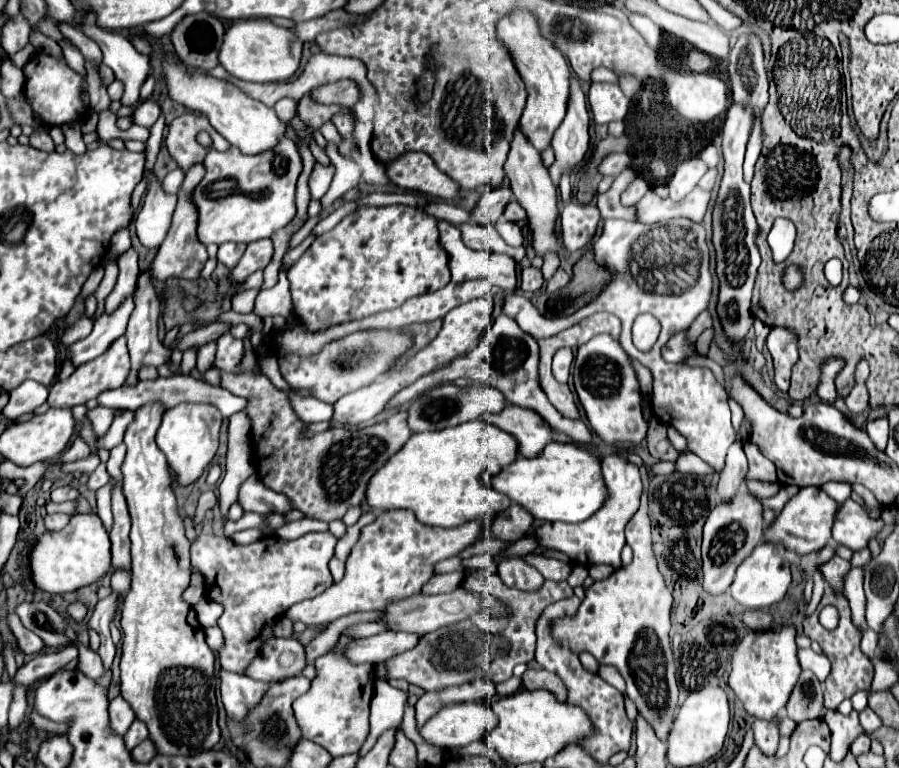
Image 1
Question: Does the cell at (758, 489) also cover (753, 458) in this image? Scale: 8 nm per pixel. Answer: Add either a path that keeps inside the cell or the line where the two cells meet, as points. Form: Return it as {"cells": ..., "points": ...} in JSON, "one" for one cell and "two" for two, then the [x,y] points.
{"cells":"two","points":[[747,478],[759,478],[759,480],[779,484]]}

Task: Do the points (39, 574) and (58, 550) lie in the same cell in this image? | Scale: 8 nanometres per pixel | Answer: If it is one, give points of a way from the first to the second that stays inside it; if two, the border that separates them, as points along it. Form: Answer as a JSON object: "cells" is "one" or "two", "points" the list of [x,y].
{"cells":"one","points":[[50,562]]}

